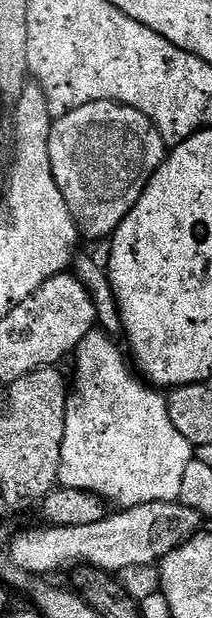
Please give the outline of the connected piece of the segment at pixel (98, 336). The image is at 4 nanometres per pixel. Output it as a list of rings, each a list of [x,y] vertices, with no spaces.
[[[95,328],[80,340],[73,355],[75,382],[66,399],[59,485],[97,494],[119,509],[154,503],[159,498],[165,502],[179,501],[183,475],[194,459],[194,447],[173,427],[165,395],[135,374],[113,342],[109,335]]]

